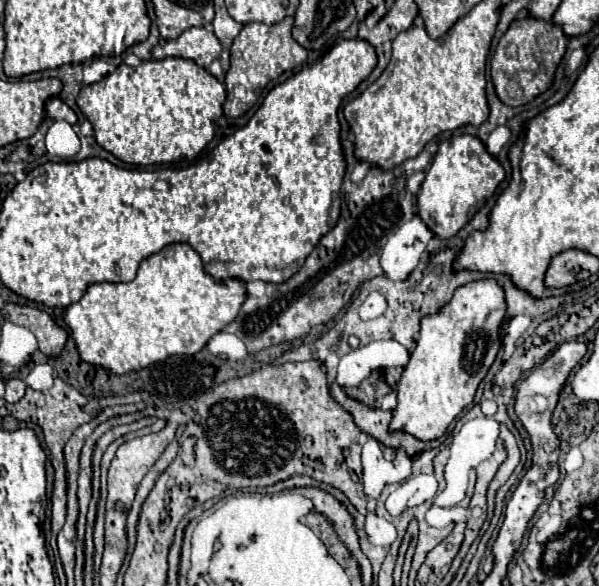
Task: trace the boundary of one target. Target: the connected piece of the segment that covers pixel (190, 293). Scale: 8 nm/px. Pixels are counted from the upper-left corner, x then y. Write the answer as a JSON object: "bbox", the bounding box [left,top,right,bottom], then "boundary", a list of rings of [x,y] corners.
{"bbox":[64,244,246,374],"boundary":[[[170,244],[158,254],[142,260],[138,276],[132,282],[92,284],[76,304],[70,304],[66,308],[64,322],[72,332],[80,360],[114,374],[126,374],[142,370],[152,362],[166,360],[168,356],[200,352],[214,334],[218,334],[238,316],[244,300],[246,290],[240,280],[214,280],[210,274],[204,272],[202,260],[196,250],[192,250],[188,244]]]}

